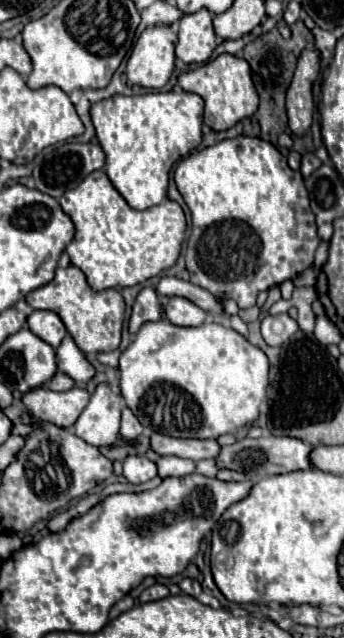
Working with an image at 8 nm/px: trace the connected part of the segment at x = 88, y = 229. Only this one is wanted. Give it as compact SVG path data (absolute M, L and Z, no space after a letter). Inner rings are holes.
M99 169L75 189L65 191L59 203L75 223L75 237L67 245L67 253L71 263L85 273L93 291L143 283L173 267L179 257L187 225L183 209L169 197L151 209L137 211L127 205L107 173Z

